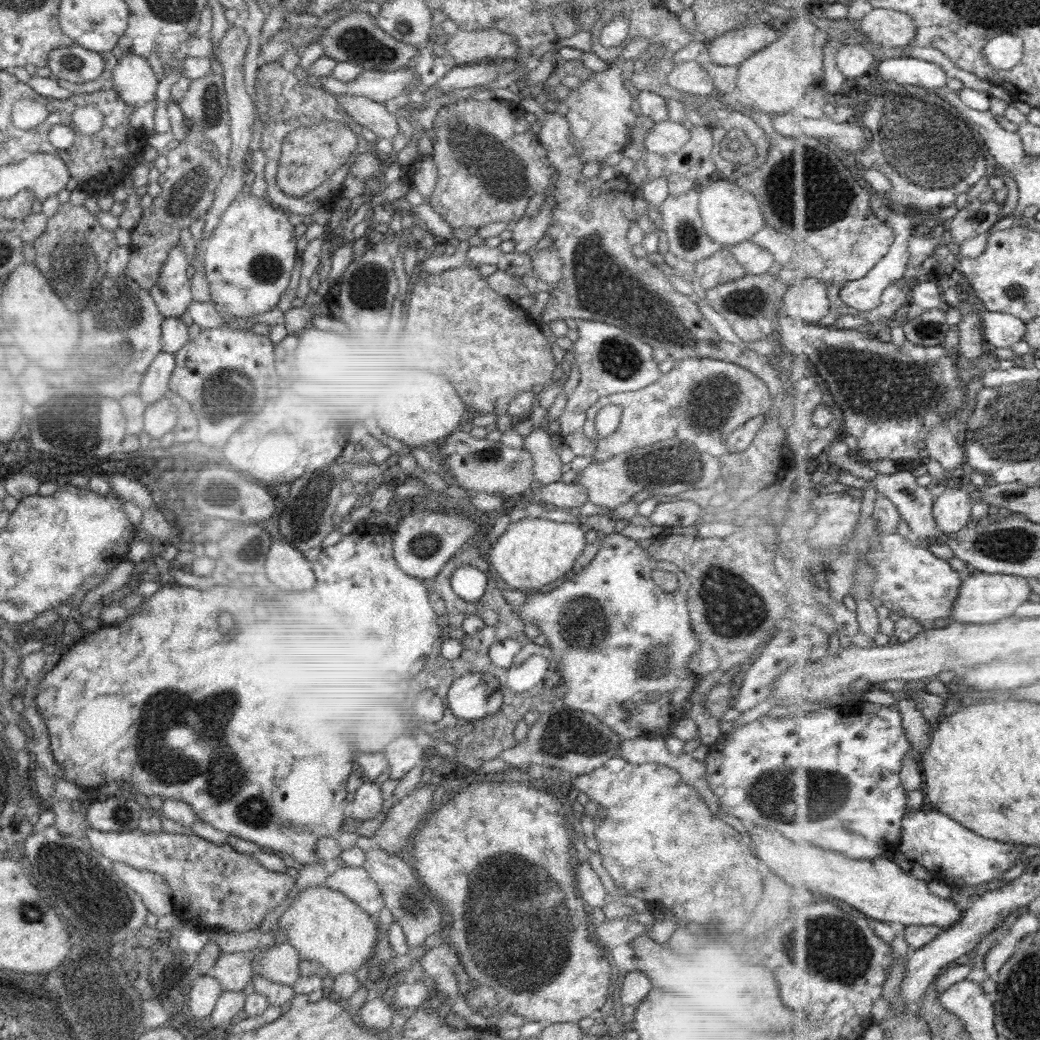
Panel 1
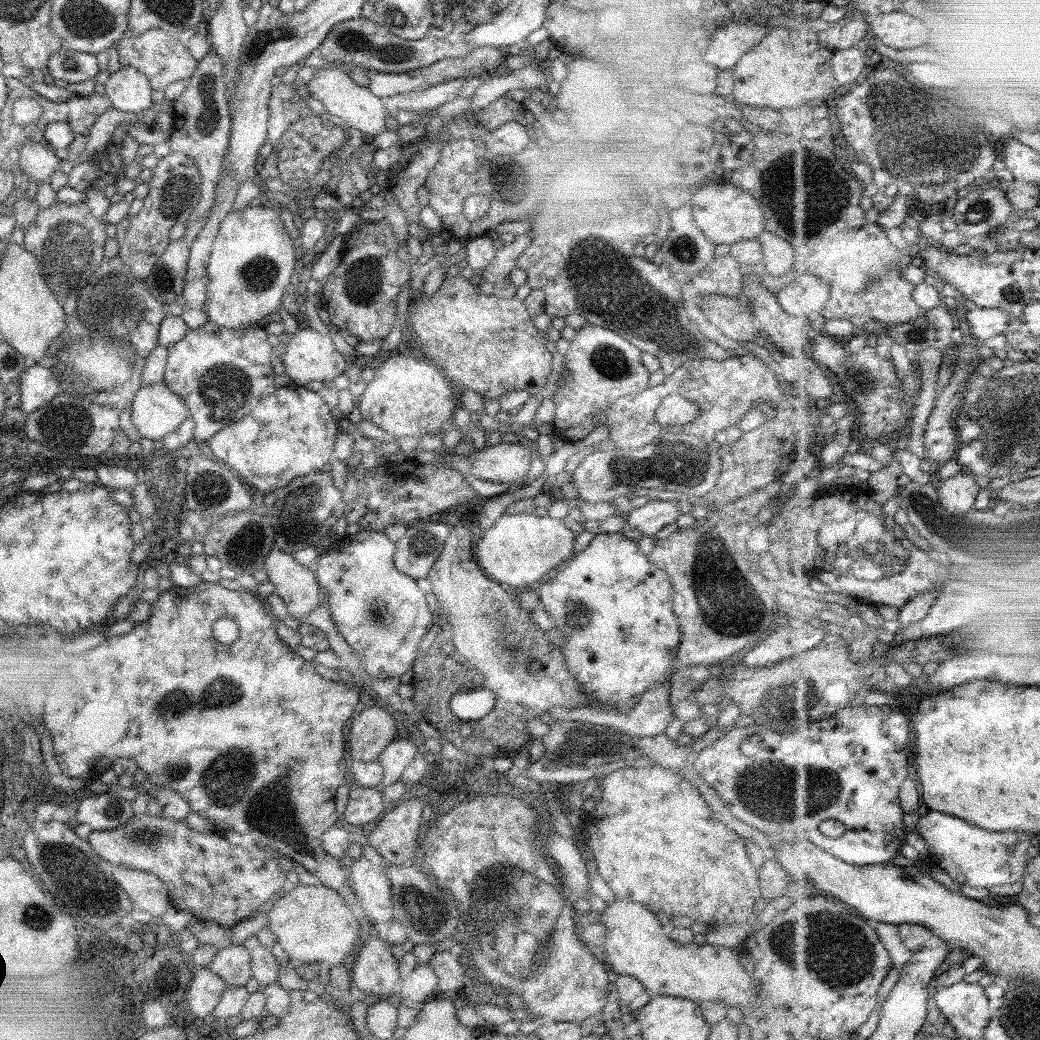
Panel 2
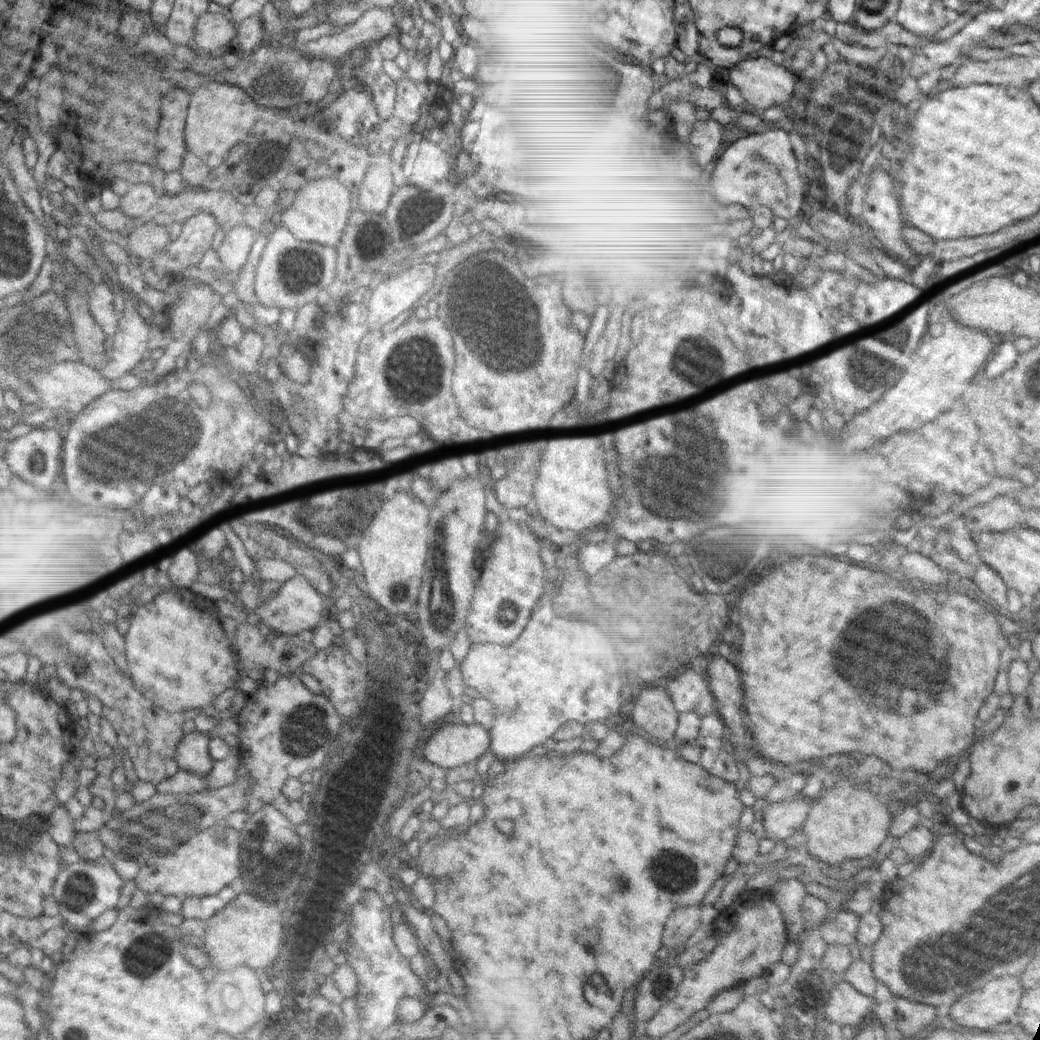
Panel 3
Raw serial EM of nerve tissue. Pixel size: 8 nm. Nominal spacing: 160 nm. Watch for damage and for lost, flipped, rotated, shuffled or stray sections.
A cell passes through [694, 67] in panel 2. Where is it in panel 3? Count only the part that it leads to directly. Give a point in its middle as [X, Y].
[144, 243]

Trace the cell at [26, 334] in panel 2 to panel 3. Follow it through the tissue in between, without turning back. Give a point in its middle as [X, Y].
[204, 863]

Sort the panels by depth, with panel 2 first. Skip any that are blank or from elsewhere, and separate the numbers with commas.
2, 1, 3

